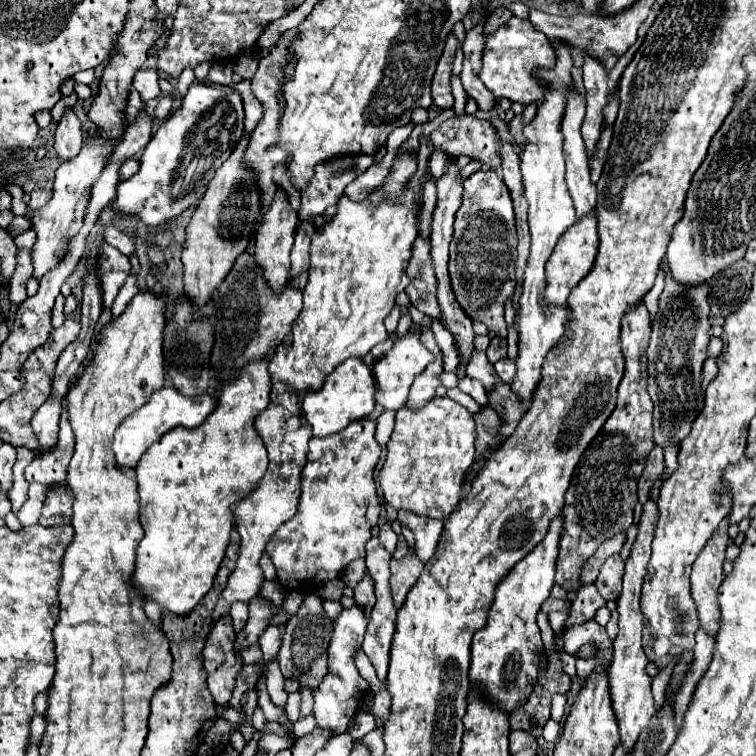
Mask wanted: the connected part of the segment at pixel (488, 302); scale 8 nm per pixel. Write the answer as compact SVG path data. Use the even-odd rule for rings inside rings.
M476 171L464 181L464 201L456 213L454 221L454 239L450 243L450 279L456 299L462 309L474 321L482 321L492 333L498 337L506 337L506 321L504 321L504 305L514 293L514 265L516 265L516 227L514 227L514 209L508 187L498 177L496 171Z

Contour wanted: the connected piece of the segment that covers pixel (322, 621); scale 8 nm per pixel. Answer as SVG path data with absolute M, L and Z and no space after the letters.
M304 593L302 605L286 623L282 647L280 647L280 671L284 677L294 677L300 681L300 685L310 685L316 689L324 675L326 675L326 649L332 635L332 619L326 615L322 607L324 599L318 593Z

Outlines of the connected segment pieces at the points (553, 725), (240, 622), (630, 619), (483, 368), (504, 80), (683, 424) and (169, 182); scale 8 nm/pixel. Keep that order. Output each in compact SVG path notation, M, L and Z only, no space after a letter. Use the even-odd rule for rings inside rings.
M550 719L550 721L546 723L544 731L542 731L542 737L544 737L548 743L552 743L552 741L558 739L558 735L560 735L560 723L556 723L556 721Z
M234 603L230 609L230 617L234 621L234 631L240 633L244 629L246 619L248 619L248 605L246 603Z
M648 499L644 503L642 515L640 515L638 537L636 537L632 551L630 551L630 557L626 561L624 585L622 585L622 593L620 593L620 599L618 599L620 631L618 631L618 635L612 643L614 651L612 651L612 663L610 663L610 669L608 669L614 713L616 713L616 721L618 721L618 727L620 727L622 745L624 745L626 751L632 751L632 747L638 741L638 735L650 723L650 717L656 713L654 697L652 697L652 691L650 691L652 679L646 673L646 665L650 661L648 661L644 647L642 647L644 613L640 609L640 593L642 593L642 583L644 583L644 575L646 575L646 565L650 561L650 543L652 543L652 533L656 529L656 517L658 517L658 503L654 499Z
M478 349L472 351L472 357L466 363L466 375L472 377L472 379L476 379L476 381L480 381L486 387L488 393L494 391L496 383L500 381L498 375L496 375L496 371L494 371L494 365L488 361L486 353L478 351Z
M510 17L504 25L492 33L492 37L486 39L484 55L482 55L482 69L478 73L478 79L498 97L506 97L508 101L516 101L522 105L528 103L542 103L544 101L544 89L540 83L532 77L534 67L552 67L556 61L554 47L550 39L536 31L528 19Z
M666 259L662 261L664 263L664 291L660 293L658 297L658 313L656 317L652 319L652 335L650 335L650 343L648 343L648 393L652 397L652 403L654 403L654 443L660 445L660 447L680 447L682 439L690 433L692 429L692 421L698 417L700 409L704 407L704 389L702 389L702 365L706 361L706 349L708 349L708 341L712 339L712 327L710 327L710 305L708 305L708 281L704 281L704 285L700 285L700 289L680 289L680 285L676 285L676 281L672 281L672 273L668 269L668 263Z
M192 83L180 107L172 111L146 145L140 157L140 171L118 185L116 209L138 217L146 225L160 225L180 215L186 207L200 201L208 181L230 157L242 133L244 103L242 95L232 85L230 89L220 89ZM202 163L208 163L208 169L200 169Z

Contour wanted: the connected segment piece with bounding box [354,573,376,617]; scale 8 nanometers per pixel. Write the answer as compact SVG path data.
M364 573L364 577L358 581L358 585L354 587L354 601L366 609L366 617L368 617L368 611L370 611L372 605L376 603L376 597L374 597L374 581L372 581L372 577L368 577L366 573Z

